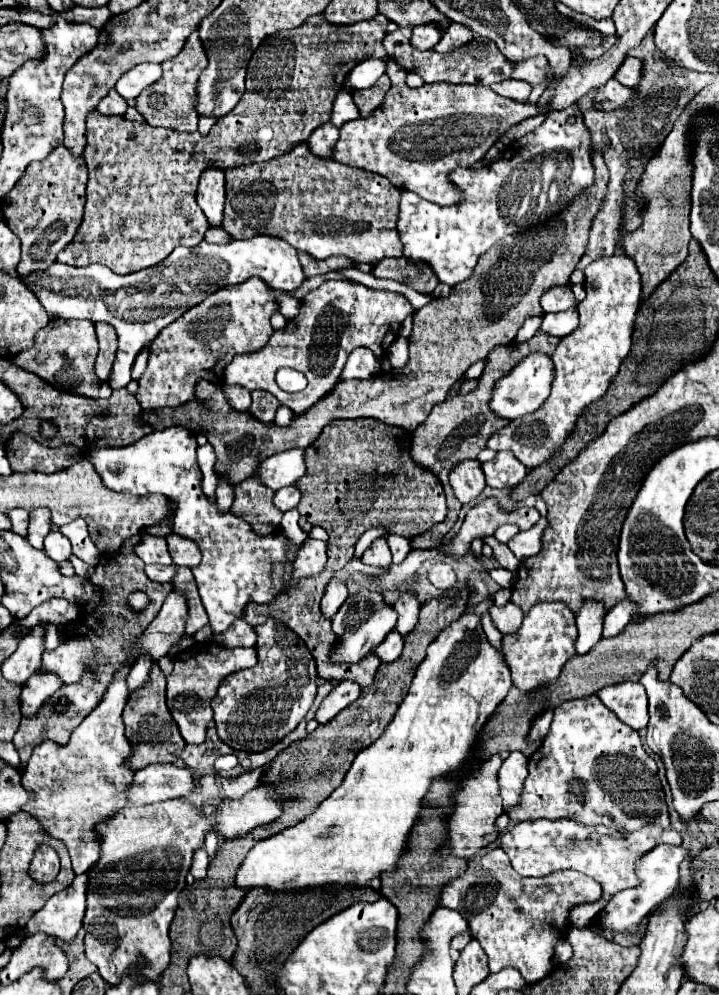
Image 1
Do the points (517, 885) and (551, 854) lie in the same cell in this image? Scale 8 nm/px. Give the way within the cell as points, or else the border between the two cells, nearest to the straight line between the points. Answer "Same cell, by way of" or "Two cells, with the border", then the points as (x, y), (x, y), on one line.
Two cells, with the border (498, 846), (508, 854), (510, 863), (521, 876), (542, 878), (559, 870), (576, 870), (594, 878), (598, 883)

